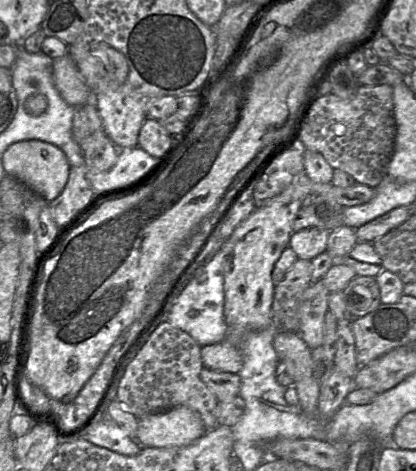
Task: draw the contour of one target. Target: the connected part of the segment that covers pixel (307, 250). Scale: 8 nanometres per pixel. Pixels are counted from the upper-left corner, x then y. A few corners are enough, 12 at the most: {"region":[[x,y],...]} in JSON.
{"region":[[305,228],[291,234],[288,246],[311,261],[326,251],[329,231]]}

